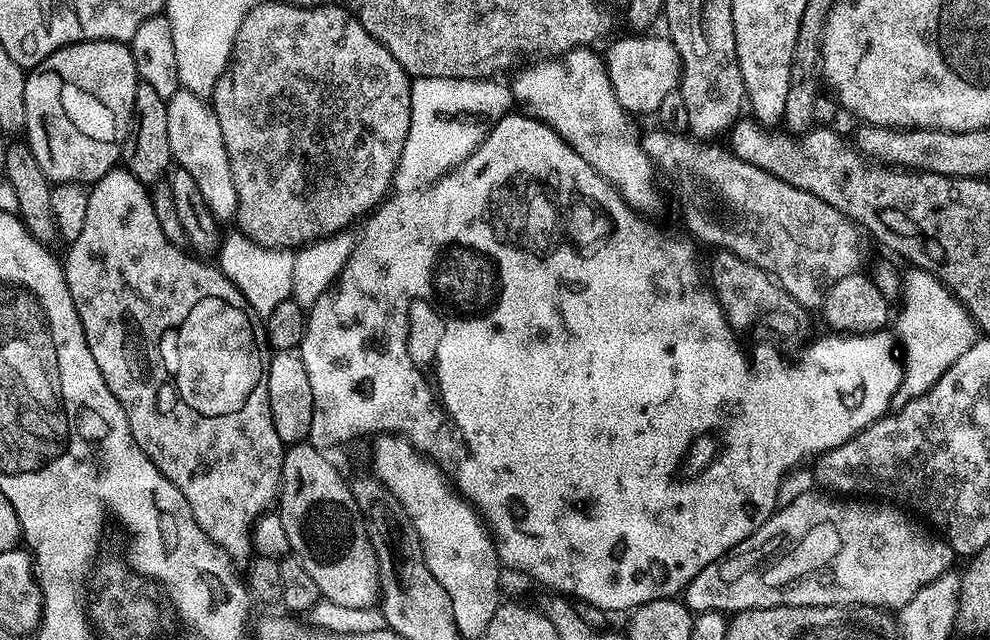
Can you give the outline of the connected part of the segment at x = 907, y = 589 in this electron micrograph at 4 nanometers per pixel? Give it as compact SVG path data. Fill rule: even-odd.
M823 491L804 492L801 496L796 496L788 505L777 507L772 513L772 517L763 524L753 536L747 536L742 542L738 542L725 556L715 560L710 566L703 568L698 575L688 583L688 587L682 593L684 605L693 614L701 612L723 612L725 614L735 614L754 610L755 608L773 608L774 606L830 606L839 604L847 606L849 604L869 604L872 608L883 608L885 610L898 610L922 590L934 578L938 578L944 572L953 567L954 553L947 540L937 538L931 531L923 532L919 528L921 525L915 519L909 518L901 509L887 502L865 502L860 498L837 498L832 494L825 494Z

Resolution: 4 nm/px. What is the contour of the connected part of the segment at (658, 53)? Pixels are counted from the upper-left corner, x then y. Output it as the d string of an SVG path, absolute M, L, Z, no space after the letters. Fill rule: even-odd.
M628 34L625 40L616 40L608 48L606 67L614 94L625 112L650 112L656 114L663 106L666 94L680 83L680 55L667 35Z

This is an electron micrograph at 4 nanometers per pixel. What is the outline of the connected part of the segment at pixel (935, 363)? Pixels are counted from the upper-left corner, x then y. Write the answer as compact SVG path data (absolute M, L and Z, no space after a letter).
M912 270L909 273L909 276L907 274L903 281L902 303L904 302L904 309L900 312L900 336L898 332L899 343L900 340L904 343L904 356L902 352L904 378L900 381L898 390L892 395L890 405L892 412L902 410L902 406L906 406L906 402L926 394L926 390L930 390L930 386L934 386L934 382L938 382L938 378L942 378L942 374L946 374L946 370L950 370L950 366L954 366L954 362L958 362L958 358L962 358L962 354L966 354L966 350L970 350L970 346L974 343L972 317L969 316L964 305L929 272Z

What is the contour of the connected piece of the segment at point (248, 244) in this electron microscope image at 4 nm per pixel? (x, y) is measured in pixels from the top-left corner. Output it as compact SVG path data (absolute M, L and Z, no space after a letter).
M239 230L225 235L218 249L218 267L226 278L246 298L249 309L257 317L267 318L276 307L286 302L294 286L294 258L296 252L287 248L267 248L254 242Z

